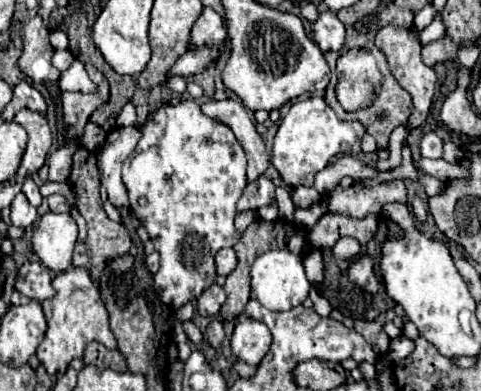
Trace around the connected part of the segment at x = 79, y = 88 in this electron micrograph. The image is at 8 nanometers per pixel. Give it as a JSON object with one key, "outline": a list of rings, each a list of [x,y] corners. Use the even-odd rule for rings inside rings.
{"outline":[[[75,60],[71,64],[69,70],[65,70],[59,78],[59,88],[60,90],[73,90],[73,92],[95,92],[95,84],[89,80],[87,72],[85,72],[85,66]]]}

